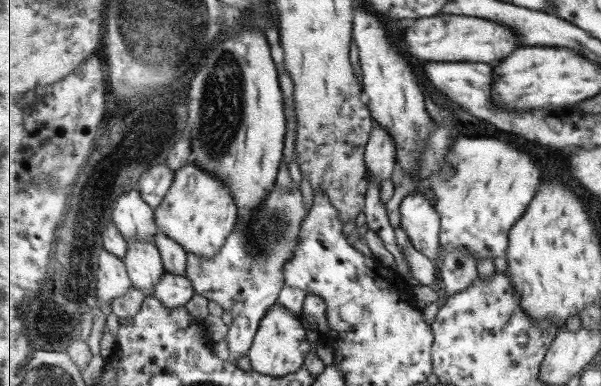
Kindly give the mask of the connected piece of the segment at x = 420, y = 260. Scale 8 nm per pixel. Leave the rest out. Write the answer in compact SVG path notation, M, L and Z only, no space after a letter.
M399 224L396 228L396 240L401 248L401 253L408 261L411 275L422 285L433 285L435 283L435 265L422 251L419 251L409 239L407 232Z

